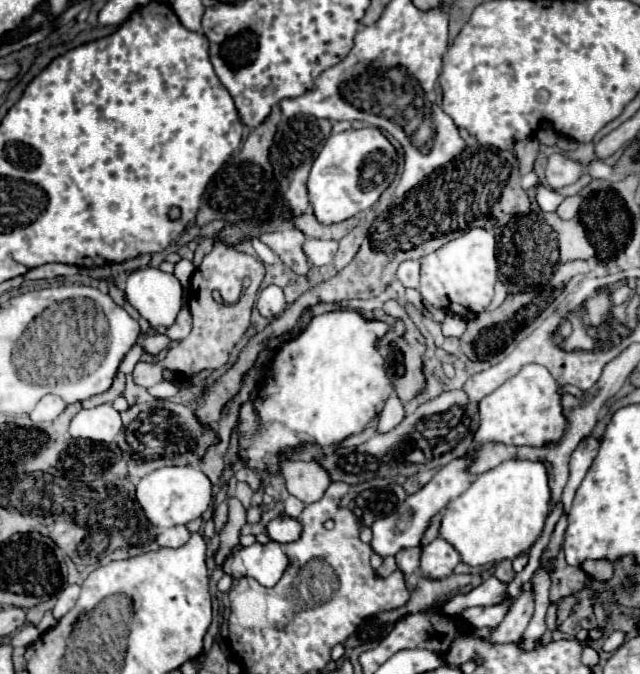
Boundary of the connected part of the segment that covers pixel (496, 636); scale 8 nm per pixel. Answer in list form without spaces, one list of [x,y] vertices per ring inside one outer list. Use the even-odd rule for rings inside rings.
[[[532,580],[526,582],[510,606],[506,618],[494,626],[494,628],[480,628],[476,634],[480,638],[486,638],[490,642],[516,642],[522,638],[522,632],[526,630],[530,618],[534,614],[534,586]]]

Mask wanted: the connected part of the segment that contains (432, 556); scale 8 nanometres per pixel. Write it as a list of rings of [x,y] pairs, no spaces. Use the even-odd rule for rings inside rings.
[[[436,538],[430,544],[426,544],[422,548],[422,558],[420,558],[420,570],[424,572],[424,576],[428,578],[446,578],[452,574],[452,570],[456,568],[456,564],[460,562],[458,552],[454,550],[454,546],[450,546],[450,542],[446,542],[444,538]]]

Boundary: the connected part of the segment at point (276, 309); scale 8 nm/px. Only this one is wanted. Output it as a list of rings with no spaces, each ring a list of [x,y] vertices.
[[[278,286],[264,288],[260,292],[260,298],[258,298],[256,308],[268,320],[274,320],[276,316],[280,316],[284,312],[284,308],[286,308],[286,300],[284,300],[282,288],[278,288]]]

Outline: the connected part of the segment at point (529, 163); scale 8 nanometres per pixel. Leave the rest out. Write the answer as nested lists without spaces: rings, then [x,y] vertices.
[[[528,138],[528,140],[522,140],[516,144],[514,152],[516,152],[516,158],[520,162],[520,174],[528,174],[532,172],[532,166],[534,166],[534,160],[536,160],[536,154],[538,154],[538,142],[536,138]]]

